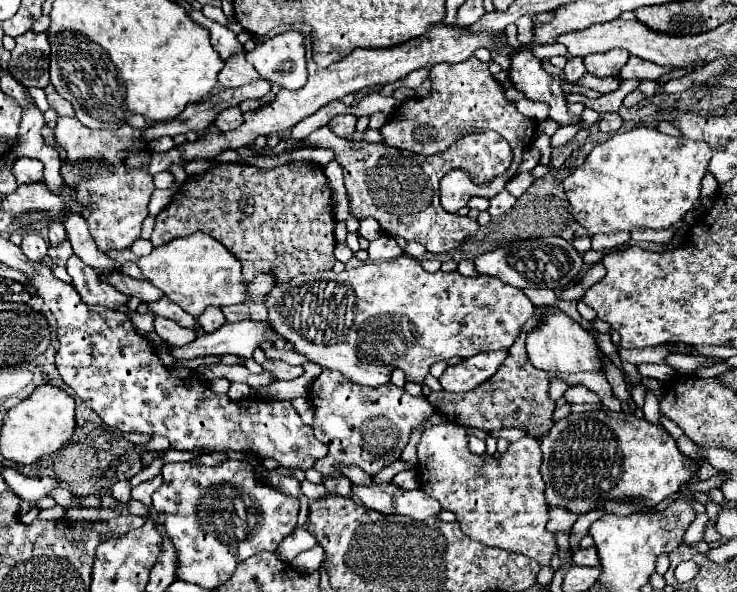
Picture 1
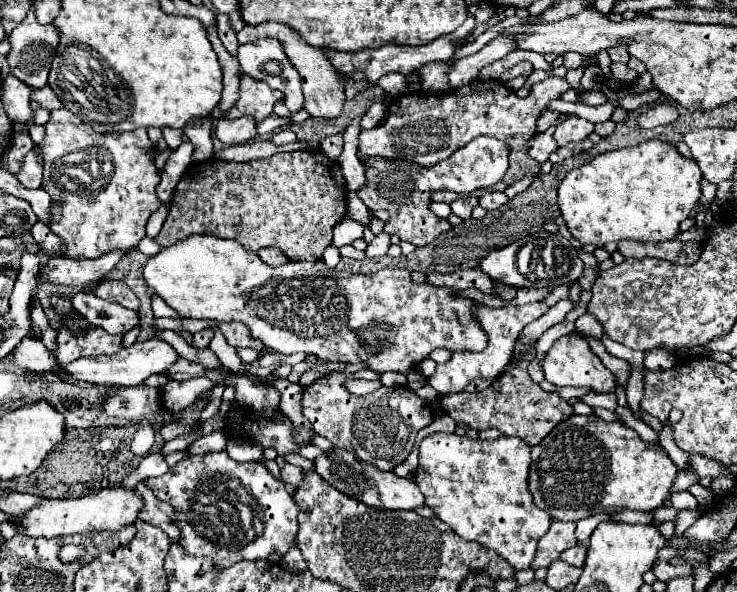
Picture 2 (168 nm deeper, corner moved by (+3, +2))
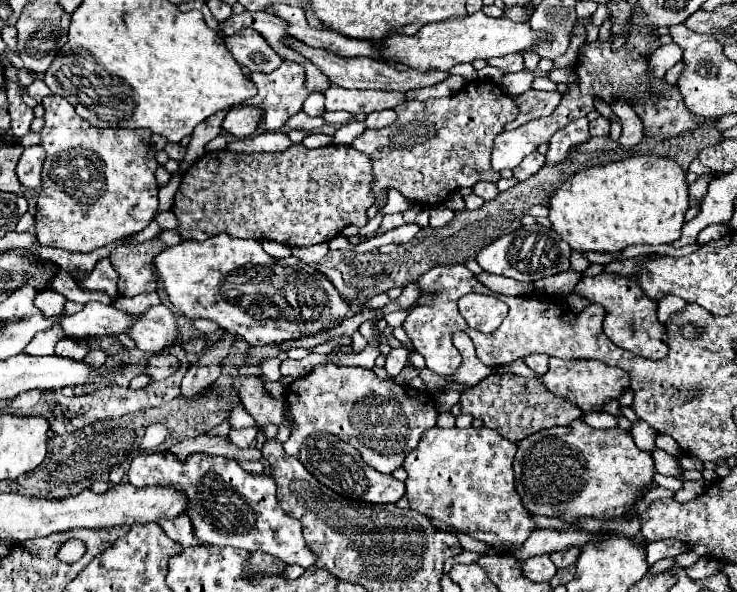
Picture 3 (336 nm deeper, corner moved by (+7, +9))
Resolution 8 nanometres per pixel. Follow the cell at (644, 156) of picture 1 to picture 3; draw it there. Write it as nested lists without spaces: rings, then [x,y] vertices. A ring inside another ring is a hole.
[[[633,155],[629,159],[597,165],[565,181],[549,201],[551,229],[579,253],[617,253],[627,245],[663,245],[681,237],[689,185],[673,159]]]

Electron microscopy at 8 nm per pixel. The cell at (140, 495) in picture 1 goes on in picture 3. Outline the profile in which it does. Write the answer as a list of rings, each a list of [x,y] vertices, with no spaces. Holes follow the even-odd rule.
[[[179,515],[177,519],[169,521],[169,519],[163,519],[159,521],[159,525],[163,527],[163,531],[177,543],[181,543],[183,547],[199,547],[203,545],[201,541],[195,539],[195,533],[193,533],[193,525],[189,521],[187,515]]]

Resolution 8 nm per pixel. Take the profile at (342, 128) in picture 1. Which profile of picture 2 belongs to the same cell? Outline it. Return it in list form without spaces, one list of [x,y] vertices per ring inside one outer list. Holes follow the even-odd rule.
[[[265,22],[259,26],[245,26],[237,38],[239,42],[251,42],[251,34],[255,38],[277,38],[283,42],[285,52],[291,60],[291,64],[297,68],[301,82],[303,82],[303,94],[305,94],[305,110],[313,116],[313,118],[323,118],[323,120],[333,120],[343,112],[343,102],[345,102],[345,92],[339,84],[339,74],[335,72],[335,68],[331,68],[329,60],[325,58],[325,54],[313,46],[309,46],[307,42],[303,42],[299,38],[299,34],[291,28],[287,28],[285,24],[277,24],[277,22]]]

